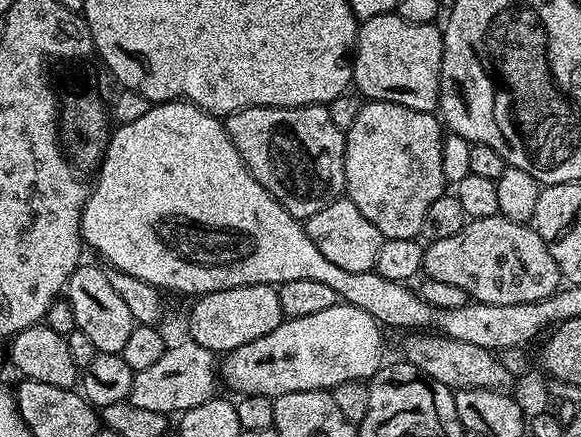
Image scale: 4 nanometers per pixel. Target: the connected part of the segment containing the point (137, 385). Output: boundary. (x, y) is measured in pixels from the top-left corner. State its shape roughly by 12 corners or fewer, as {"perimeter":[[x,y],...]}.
{"perimeter":[[184,340],[136,371],[135,408],[180,416],[218,393],[219,358]]}

